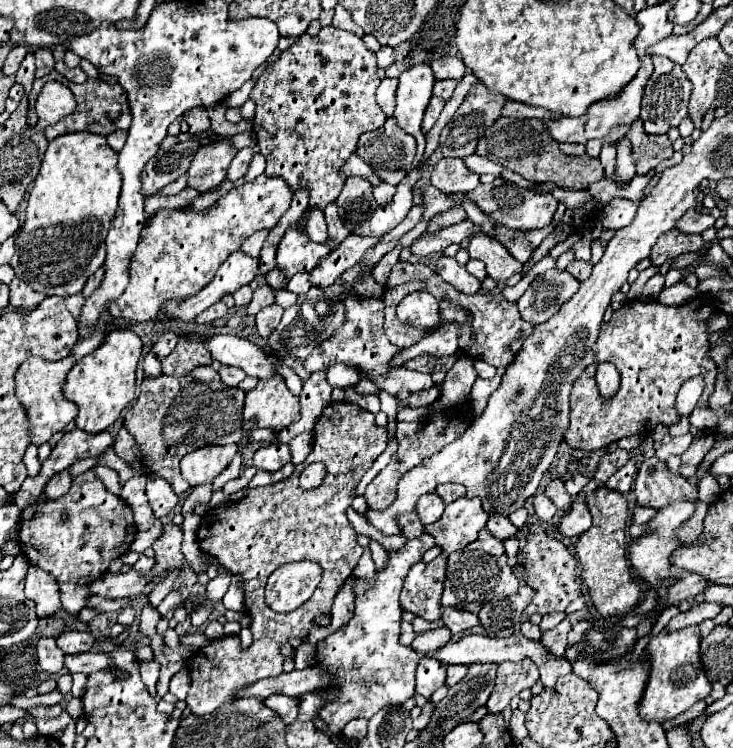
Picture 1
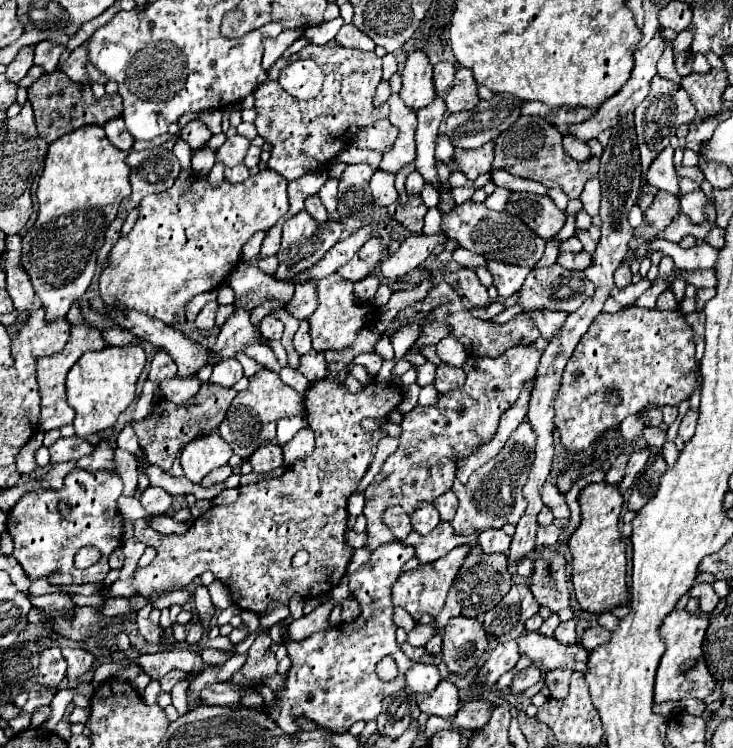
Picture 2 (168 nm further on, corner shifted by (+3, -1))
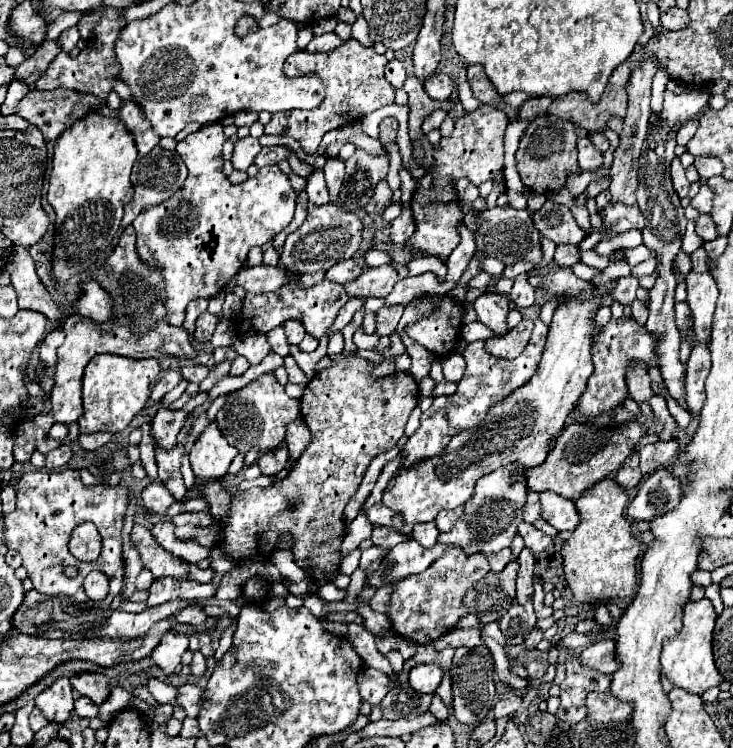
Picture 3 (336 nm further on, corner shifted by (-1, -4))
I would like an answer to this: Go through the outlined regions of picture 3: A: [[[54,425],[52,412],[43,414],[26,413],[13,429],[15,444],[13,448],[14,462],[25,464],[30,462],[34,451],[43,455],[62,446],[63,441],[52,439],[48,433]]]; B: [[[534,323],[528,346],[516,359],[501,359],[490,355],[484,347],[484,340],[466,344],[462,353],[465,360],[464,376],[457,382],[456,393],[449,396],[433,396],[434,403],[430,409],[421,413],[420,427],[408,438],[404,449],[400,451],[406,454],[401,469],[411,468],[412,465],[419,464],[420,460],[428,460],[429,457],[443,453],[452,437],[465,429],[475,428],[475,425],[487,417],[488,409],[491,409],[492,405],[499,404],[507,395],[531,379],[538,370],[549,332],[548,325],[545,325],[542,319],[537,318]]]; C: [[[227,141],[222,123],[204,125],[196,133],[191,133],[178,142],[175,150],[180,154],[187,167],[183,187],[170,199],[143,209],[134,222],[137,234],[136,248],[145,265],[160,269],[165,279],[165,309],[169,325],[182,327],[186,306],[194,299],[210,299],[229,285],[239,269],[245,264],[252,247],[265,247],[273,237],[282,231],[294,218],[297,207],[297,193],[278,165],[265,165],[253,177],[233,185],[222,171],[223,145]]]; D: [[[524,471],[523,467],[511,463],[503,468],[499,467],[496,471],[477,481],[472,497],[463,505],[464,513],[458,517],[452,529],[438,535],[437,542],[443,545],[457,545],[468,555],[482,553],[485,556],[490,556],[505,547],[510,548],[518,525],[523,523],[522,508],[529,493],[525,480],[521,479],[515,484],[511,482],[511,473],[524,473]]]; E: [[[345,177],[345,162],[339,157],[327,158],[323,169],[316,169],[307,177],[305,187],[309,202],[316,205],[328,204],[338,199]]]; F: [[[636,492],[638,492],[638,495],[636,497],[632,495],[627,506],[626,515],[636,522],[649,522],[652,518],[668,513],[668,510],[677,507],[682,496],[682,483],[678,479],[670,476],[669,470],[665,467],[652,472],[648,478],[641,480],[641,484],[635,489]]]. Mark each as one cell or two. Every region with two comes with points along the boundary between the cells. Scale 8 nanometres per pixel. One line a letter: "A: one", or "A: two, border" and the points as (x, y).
A: one
B: one
C: one
D: one
E: two, border (323, 169), (328, 194), (333, 199)
F: one

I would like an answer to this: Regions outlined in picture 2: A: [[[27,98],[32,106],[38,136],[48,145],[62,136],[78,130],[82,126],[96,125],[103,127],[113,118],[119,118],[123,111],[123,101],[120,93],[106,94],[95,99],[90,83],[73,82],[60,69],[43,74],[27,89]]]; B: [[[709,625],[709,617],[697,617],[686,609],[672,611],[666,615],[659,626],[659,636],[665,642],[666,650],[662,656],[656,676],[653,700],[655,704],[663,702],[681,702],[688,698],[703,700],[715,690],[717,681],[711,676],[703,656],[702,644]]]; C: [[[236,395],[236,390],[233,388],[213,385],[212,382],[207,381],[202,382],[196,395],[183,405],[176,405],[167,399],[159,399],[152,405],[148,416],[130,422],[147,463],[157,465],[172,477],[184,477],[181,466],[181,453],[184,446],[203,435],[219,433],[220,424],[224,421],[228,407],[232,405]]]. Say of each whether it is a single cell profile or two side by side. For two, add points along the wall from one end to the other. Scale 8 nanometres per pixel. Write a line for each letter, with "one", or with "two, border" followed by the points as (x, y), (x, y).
A: one
B: one
C: one

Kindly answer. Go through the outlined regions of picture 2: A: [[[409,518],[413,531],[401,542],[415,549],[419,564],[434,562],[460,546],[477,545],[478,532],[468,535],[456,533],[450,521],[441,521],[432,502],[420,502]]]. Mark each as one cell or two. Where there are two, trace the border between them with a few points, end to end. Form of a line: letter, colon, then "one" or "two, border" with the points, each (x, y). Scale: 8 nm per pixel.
A: two, border (440, 520), (425, 534), (413, 530)

